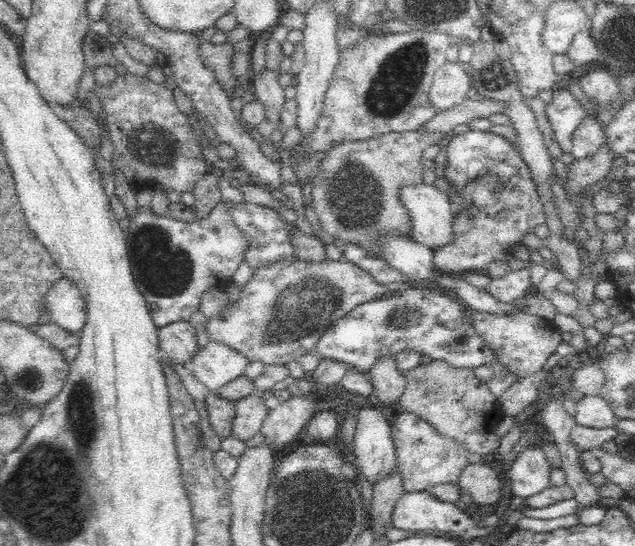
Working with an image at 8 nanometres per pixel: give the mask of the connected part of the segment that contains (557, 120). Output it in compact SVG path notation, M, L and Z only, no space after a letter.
M557 88L552 95L549 107L546 108L546 116L553 130L553 140L559 144L563 152L570 153L574 132L587 113L568 89Z

